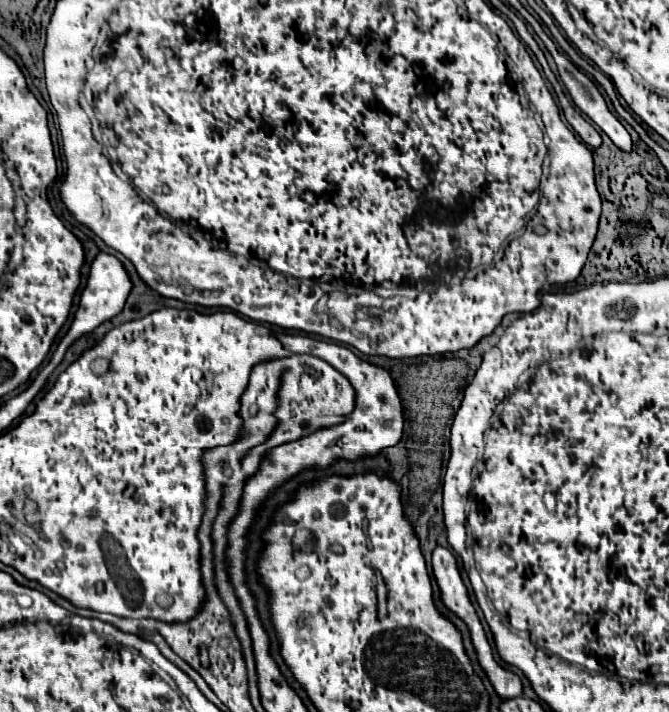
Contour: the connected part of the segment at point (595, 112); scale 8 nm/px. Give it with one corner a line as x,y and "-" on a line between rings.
537,33
539,39
545,43
545,47
549,49
549,53
553,53
553,59
557,63
557,71
559,71
559,77
565,85
565,89
569,91
573,103
597,125
601,127
607,137
625,153
631,151
631,137
629,133
625,131
625,127
617,121
617,117
609,111
603,95
599,93
599,89
595,87
595,83
585,75
581,73
559,49
557,45
549,39
547,33

